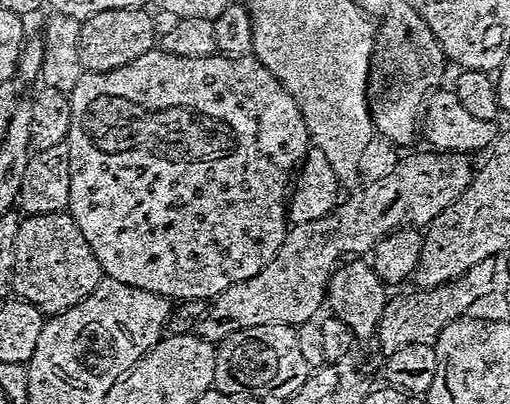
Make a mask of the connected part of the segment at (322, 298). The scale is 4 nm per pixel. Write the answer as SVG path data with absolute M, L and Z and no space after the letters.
M425 150L429 152L413 152L410 156L402 155L397 165L391 170L391 174L383 174L383 178L368 181L364 186L350 191L349 196L344 197L343 202L328 216L320 216L318 220L308 220L293 224L285 233L283 246L263 266L255 278L247 278L243 282L235 282L223 294L214 296L205 317L198 322L195 328L196 335L202 336L210 342L220 342L226 336L235 334L239 330L247 330L251 326L263 326L264 324L287 324L296 326L314 319L317 311L323 308L327 300L329 290L329 278L333 269L342 263L344 252L349 254L365 254L377 245L389 232L402 226L427 226L437 217L459 194L473 181L474 165L469 165L470 157L464 152L438 152L436 150Z

